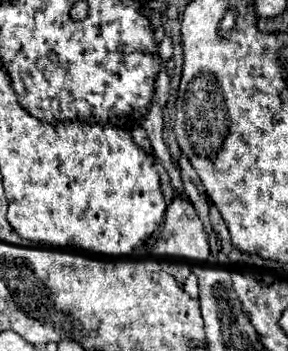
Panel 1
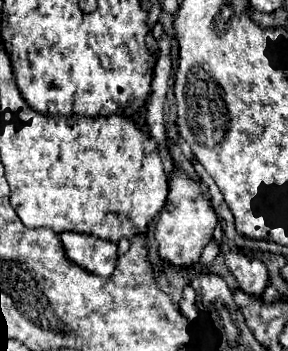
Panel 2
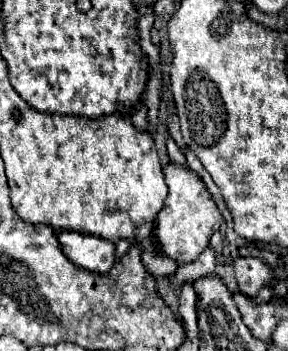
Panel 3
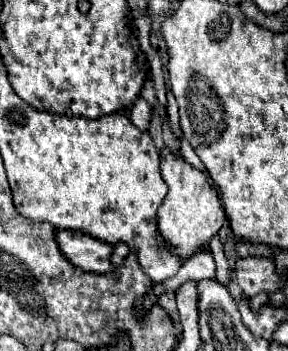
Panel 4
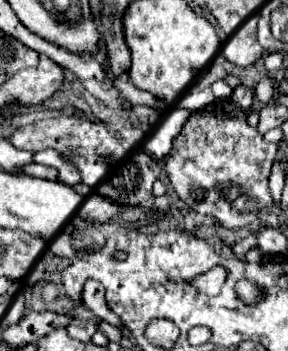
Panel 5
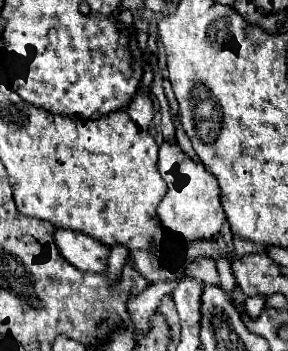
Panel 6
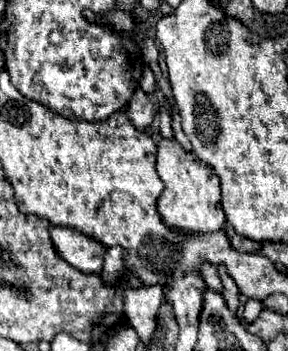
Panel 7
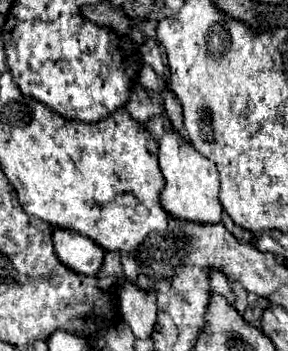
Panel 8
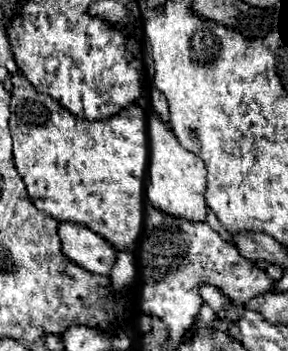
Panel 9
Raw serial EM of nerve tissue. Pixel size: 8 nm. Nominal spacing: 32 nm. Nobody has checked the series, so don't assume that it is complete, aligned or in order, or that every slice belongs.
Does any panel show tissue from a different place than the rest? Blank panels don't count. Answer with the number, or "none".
5

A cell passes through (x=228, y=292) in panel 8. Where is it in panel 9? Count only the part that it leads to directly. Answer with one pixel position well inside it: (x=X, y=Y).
(x=217, y=302)

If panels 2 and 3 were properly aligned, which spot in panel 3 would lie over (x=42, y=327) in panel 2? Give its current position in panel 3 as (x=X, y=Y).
(x=39, y=324)

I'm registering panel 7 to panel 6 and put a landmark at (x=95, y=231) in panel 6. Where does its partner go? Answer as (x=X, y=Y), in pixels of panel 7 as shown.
(x=93, y=229)

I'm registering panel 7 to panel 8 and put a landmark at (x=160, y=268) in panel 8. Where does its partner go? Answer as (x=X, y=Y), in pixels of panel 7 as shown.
(x=160, y=267)

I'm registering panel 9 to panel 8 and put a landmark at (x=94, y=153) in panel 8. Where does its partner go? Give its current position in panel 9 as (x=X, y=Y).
(x=102, y=150)

